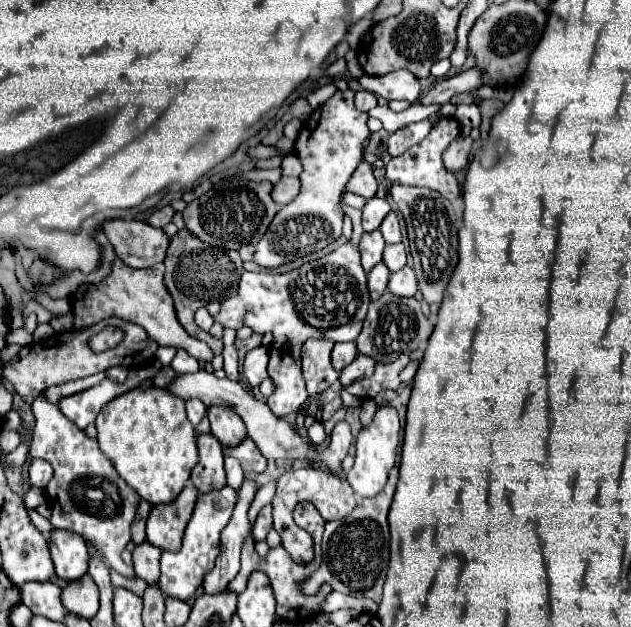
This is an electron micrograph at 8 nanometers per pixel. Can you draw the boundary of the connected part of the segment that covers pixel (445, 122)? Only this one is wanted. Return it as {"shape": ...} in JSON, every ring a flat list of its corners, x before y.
{"shape":[[442,118,432,130,430,134,416,146,412,146,410,150,406,150,402,156,396,156,388,162,386,166,386,176,392,184,404,184,404,186,420,186,420,188,432,188,436,192,440,192,444,198,448,198,450,202,456,200,460,196,460,186,458,180,454,176,454,172,446,170,442,154,448,148,448,144,460,134,460,124,454,118]]}

